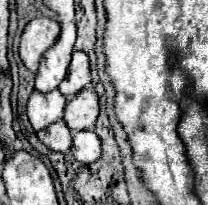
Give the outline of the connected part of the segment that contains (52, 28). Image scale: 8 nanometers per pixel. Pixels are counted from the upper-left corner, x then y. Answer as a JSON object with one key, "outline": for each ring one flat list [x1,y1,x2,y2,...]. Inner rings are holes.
{"outline":[[36,17,26,25,20,39,20,59,32,73,38,71,40,59,58,41,58,37,60,23,48,17]]}

